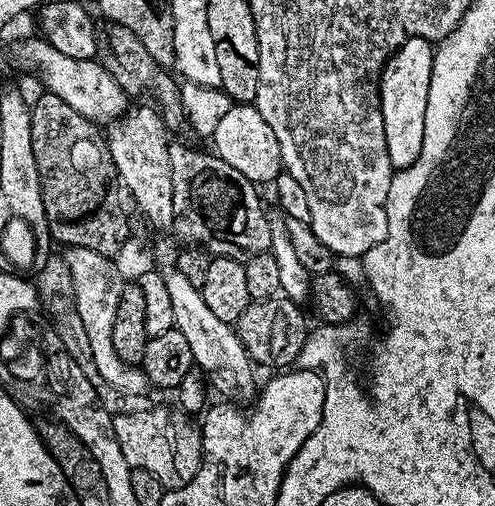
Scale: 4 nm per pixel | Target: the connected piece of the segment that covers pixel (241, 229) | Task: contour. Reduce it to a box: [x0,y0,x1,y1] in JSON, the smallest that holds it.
[168,144,271,262]

